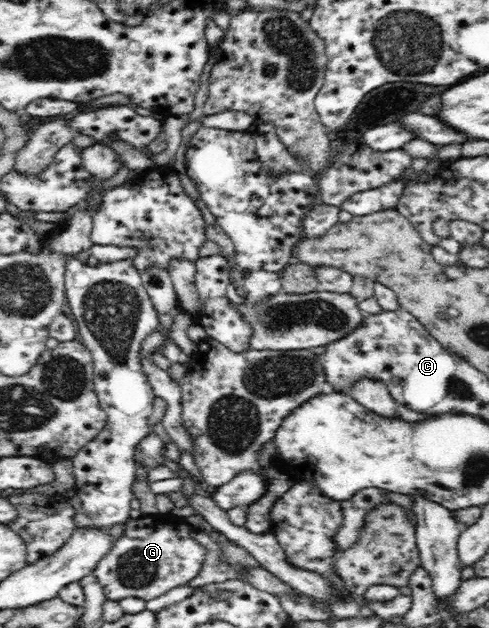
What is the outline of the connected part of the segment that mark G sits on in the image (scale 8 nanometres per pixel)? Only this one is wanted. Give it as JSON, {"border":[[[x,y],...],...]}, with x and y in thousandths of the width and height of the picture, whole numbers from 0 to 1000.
{"border":[[[319,817],[264,826],[254,838],[254,849],[231,865],[221,882],[200,892],[188,911],[221,955],[266,951],[311,955],[344,939],[384,932],[413,906],[421,876],[389,857],[397,842],[374,825]]]}

